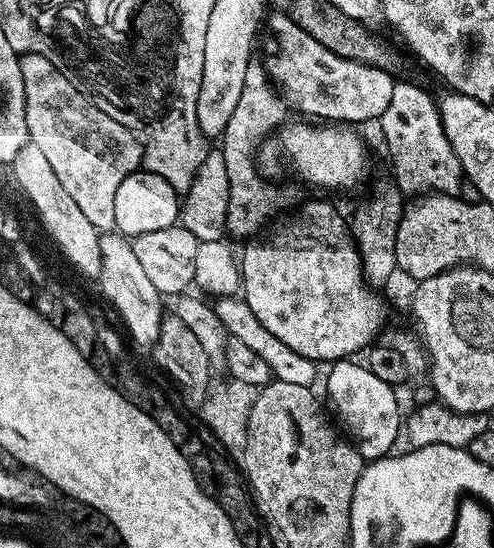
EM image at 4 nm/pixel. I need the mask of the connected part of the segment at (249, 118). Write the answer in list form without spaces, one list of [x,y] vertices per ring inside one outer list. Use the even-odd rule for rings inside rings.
[[[253,60],[246,68],[242,96],[238,96],[238,104],[230,116],[230,124],[226,124],[222,135],[222,153],[226,160],[226,174],[230,180],[226,230],[229,235],[233,234],[233,239],[248,240],[259,235],[269,222],[297,205],[298,197],[296,198],[294,187],[275,186],[272,180],[258,169],[261,146],[289,121],[288,114],[290,115],[290,107],[272,85],[272,79],[264,70],[263,61]]]

